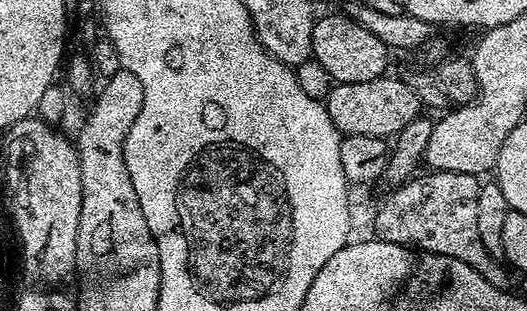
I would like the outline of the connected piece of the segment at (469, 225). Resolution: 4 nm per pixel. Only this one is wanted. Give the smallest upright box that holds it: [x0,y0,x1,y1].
[372,171,511,289]

